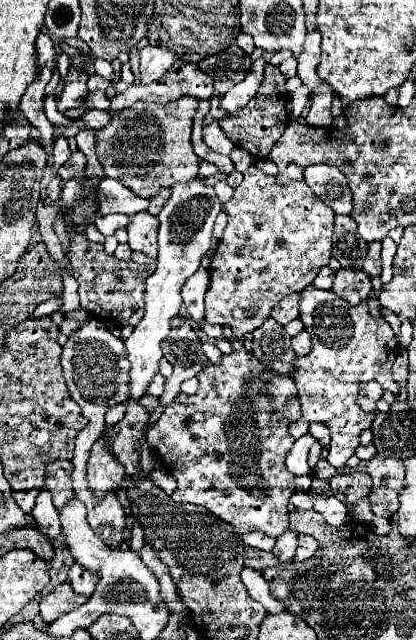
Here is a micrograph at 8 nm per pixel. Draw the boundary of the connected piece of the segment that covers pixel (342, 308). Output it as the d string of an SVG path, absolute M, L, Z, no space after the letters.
M312 285L300 295L300 319L306 331L312 333L312 351L296 359L296 371L292 373L292 379L298 387L302 417L288 427L288 433L298 439L308 431L310 423L326 425L330 429L328 463L336 469L342 469L360 445L360 433L370 429L376 417L374 413L362 411L356 401L360 383L380 381L386 391L396 393L390 369L398 355L398 341L386 321L372 321L366 301L352 307L332 291L320 291Z

